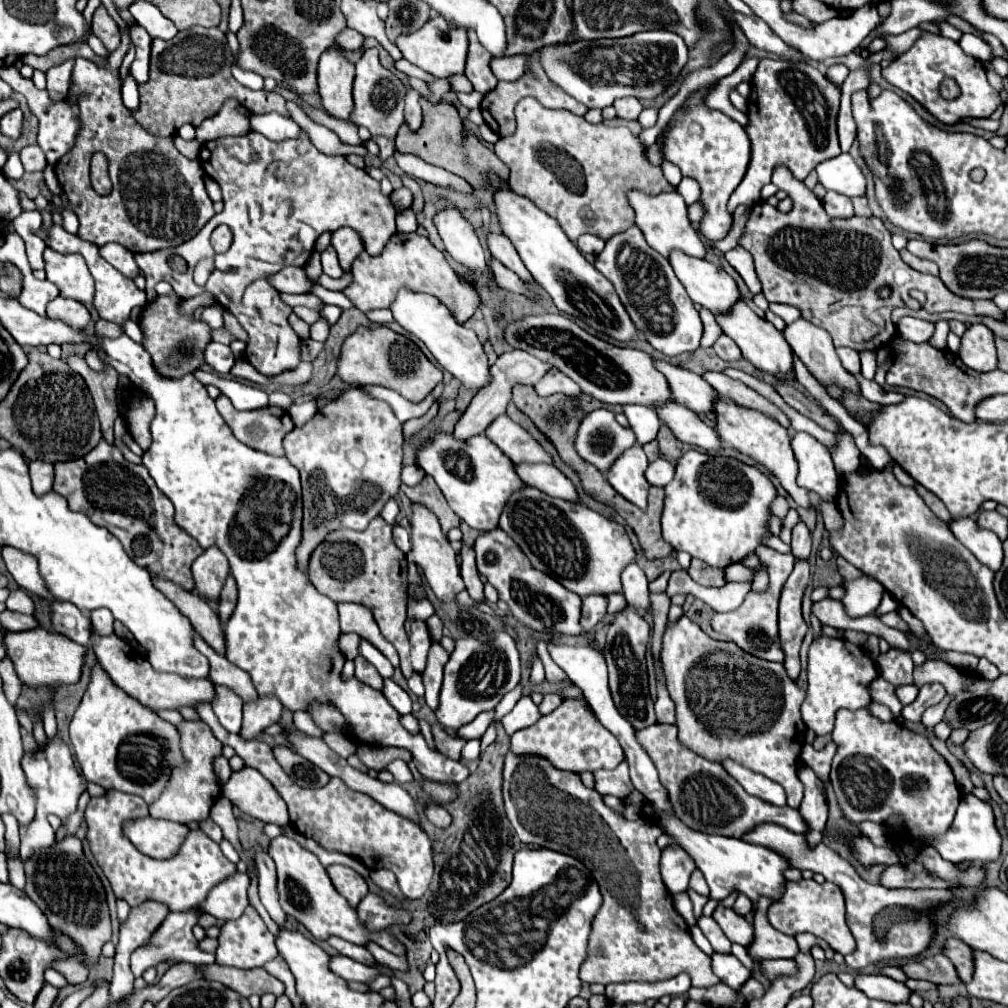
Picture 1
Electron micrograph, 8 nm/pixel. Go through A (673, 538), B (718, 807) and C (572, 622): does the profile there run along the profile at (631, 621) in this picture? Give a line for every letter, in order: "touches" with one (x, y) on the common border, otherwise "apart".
A: apart
B: touches (646, 727)
C: apart

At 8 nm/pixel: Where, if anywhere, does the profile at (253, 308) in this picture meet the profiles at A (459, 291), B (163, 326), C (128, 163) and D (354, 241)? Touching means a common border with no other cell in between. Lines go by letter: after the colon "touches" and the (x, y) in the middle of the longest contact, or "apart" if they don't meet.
A: touches (382, 248)
B: touches (177, 294)
C: touches (179, 243)
D: touches (354, 231)

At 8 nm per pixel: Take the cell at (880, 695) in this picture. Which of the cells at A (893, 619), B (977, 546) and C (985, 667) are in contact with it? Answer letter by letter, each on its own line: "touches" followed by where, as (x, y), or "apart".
A: apart
B: apart
C: apart

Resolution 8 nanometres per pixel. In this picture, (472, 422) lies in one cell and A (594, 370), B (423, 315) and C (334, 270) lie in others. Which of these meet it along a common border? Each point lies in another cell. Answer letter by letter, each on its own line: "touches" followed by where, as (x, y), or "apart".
A: touches (535, 356)
B: touches (489, 379)
C: apart

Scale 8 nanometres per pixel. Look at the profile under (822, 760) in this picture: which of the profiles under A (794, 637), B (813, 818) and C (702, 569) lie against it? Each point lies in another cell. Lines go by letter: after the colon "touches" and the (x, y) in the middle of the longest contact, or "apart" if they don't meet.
A: apart
B: touches (812, 769)
C: apart

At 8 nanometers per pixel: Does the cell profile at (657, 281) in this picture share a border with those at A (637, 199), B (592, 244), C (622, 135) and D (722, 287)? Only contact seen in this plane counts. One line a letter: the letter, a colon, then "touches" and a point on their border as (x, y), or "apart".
A: touches (648, 243)
B: touches (603, 248)
C: touches (620, 233)
D: touches (679, 281)

